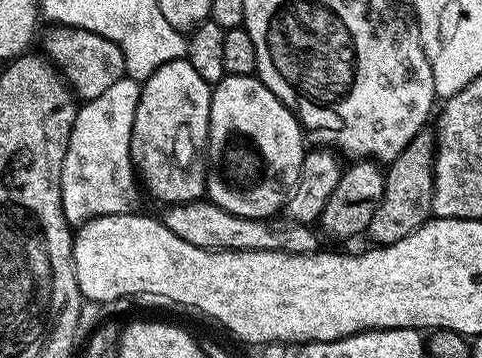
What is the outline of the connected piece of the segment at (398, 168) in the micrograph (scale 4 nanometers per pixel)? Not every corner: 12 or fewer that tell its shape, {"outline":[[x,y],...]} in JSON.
{"outline":[[426,128],[385,170],[367,231],[378,247],[433,214],[437,139]]}

